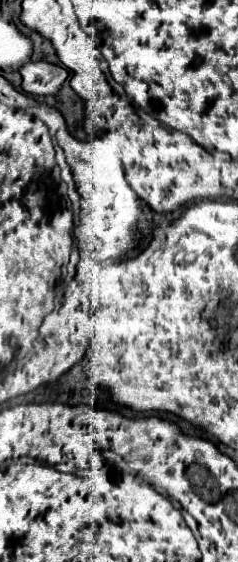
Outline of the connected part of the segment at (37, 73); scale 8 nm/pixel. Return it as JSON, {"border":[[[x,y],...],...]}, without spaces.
{"border":[[[31,61],[19,73],[23,79],[21,87],[29,95],[55,95],[69,75],[63,67],[47,61]]]}

